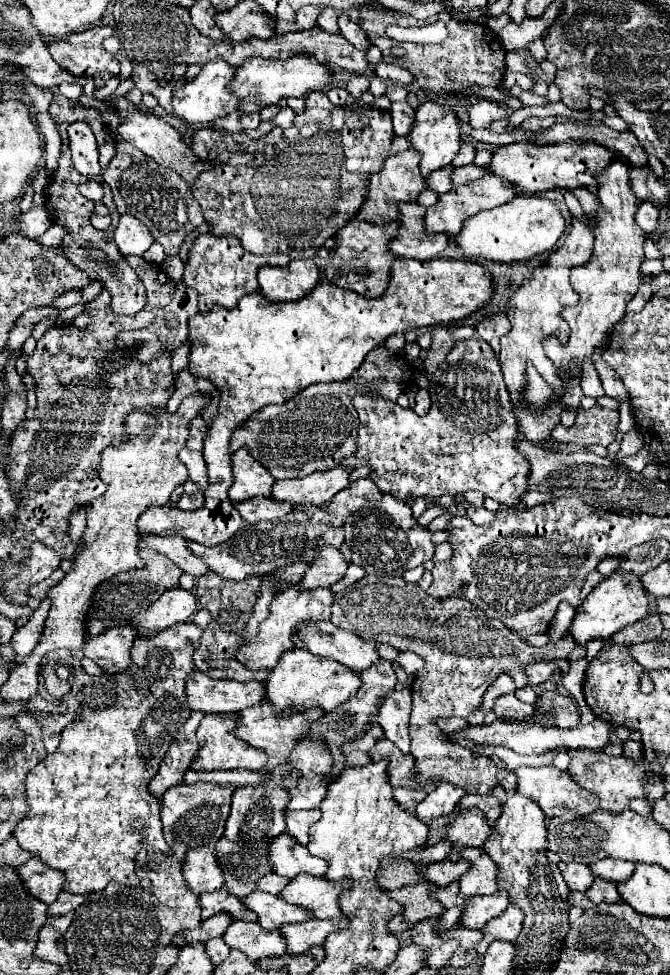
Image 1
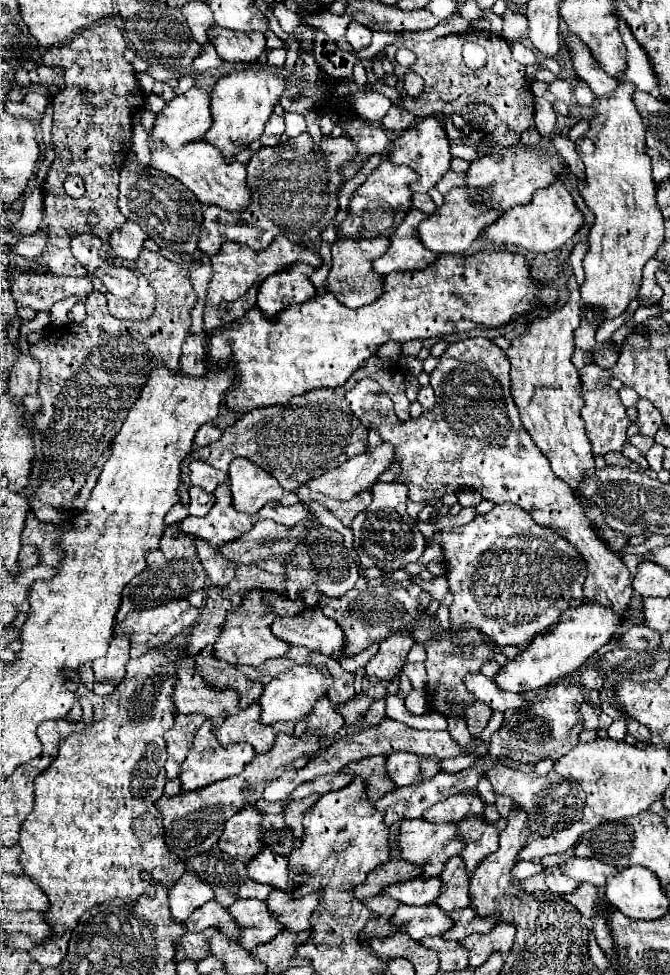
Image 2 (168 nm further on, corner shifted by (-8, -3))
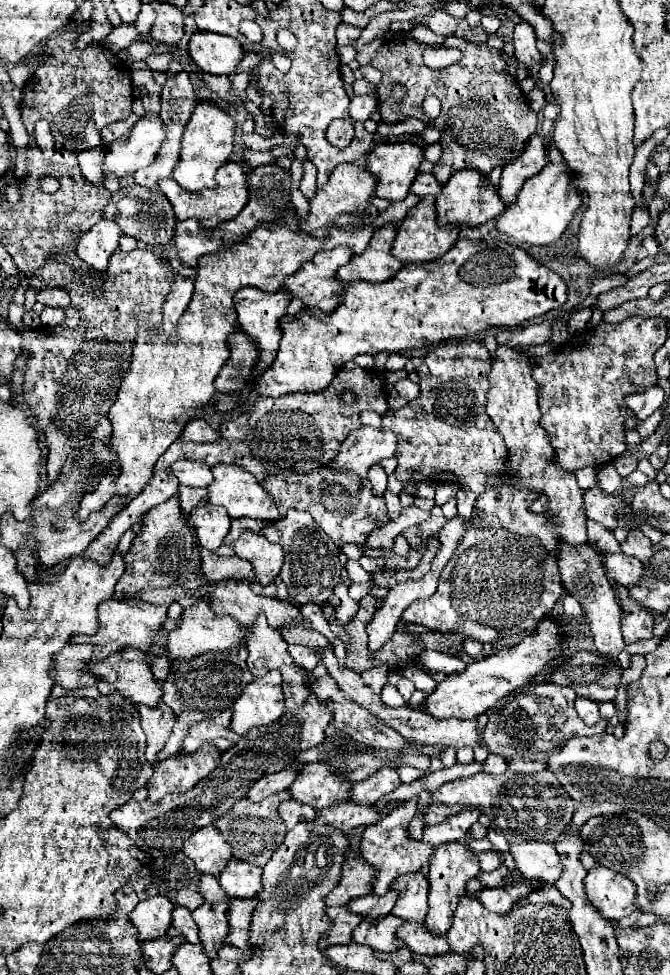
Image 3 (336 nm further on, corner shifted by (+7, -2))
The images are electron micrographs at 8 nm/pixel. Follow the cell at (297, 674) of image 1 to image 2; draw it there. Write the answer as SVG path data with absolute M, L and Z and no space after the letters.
M311 664L293 666L291 670L279 674L277 678L273 678L265 686L265 690L259 698L259 704L263 708L261 722L263 724L275 724L275 722L285 722L285 720L305 720L311 714L311 710L315 708L317 700L321 696L327 696L329 686L331 686L331 674L327 670L315 668Z

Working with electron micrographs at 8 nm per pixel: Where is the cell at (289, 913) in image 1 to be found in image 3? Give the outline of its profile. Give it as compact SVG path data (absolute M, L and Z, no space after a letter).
M220 901L220 903L202 903L196 911L192 911L192 917L200 929L200 941L202 941L204 953L210 959L216 957L218 949L224 945L222 939L228 933L226 909L228 905Z

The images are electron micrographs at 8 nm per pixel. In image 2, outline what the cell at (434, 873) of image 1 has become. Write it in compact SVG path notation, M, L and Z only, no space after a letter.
M417 876L413 880L405 880L405 884L391 884L381 894L387 894L403 904L431 904L435 896L439 896L439 878Z

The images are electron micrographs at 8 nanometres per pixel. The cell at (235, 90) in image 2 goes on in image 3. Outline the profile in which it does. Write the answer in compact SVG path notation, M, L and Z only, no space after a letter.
M198 103L186 129L182 135L182 149L180 149L180 161L174 167L172 179L176 179L176 183L188 191L188 193L196 193L208 187L214 187L214 175L216 169L220 165L224 165L230 155L232 155L232 147L234 147L234 119L224 113L222 109L218 109L212 103Z

